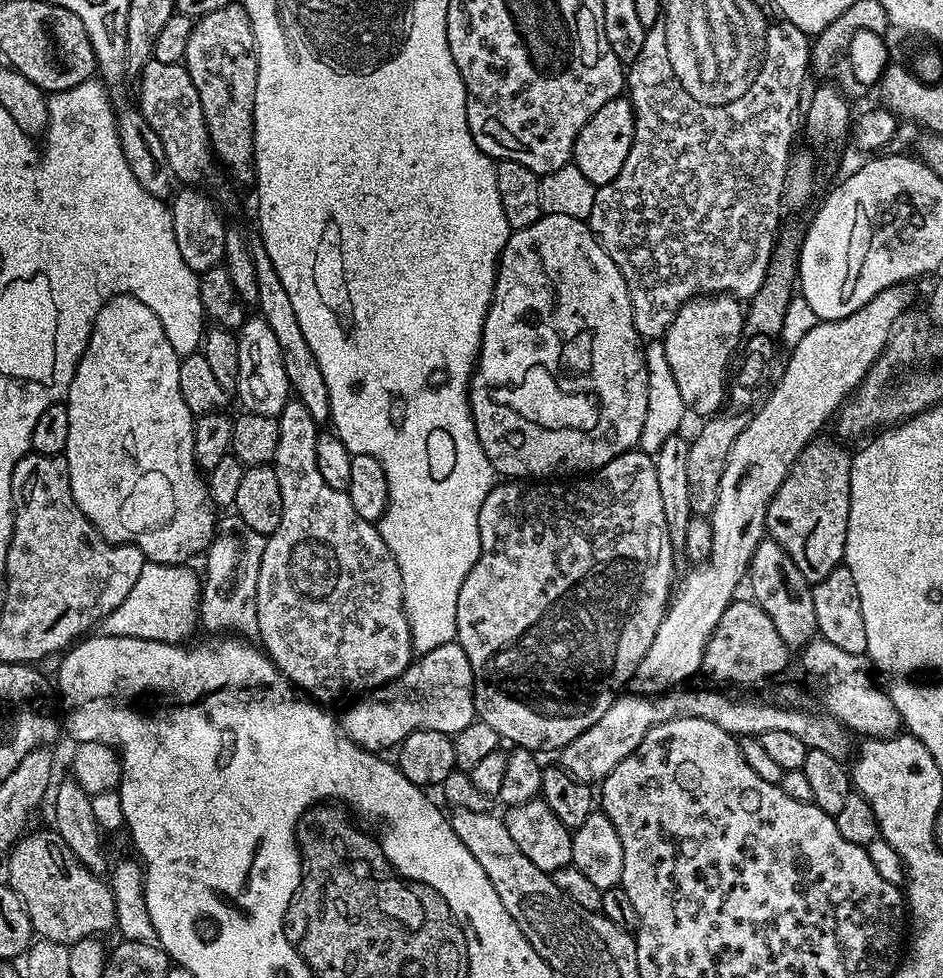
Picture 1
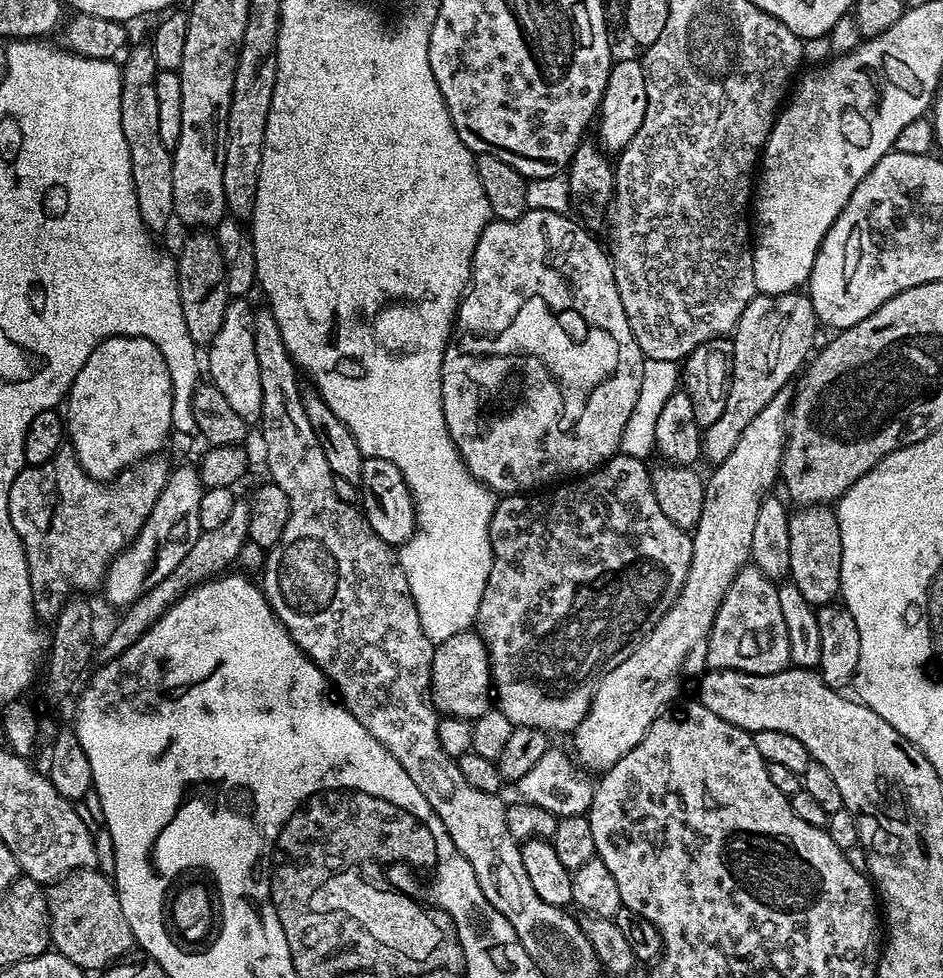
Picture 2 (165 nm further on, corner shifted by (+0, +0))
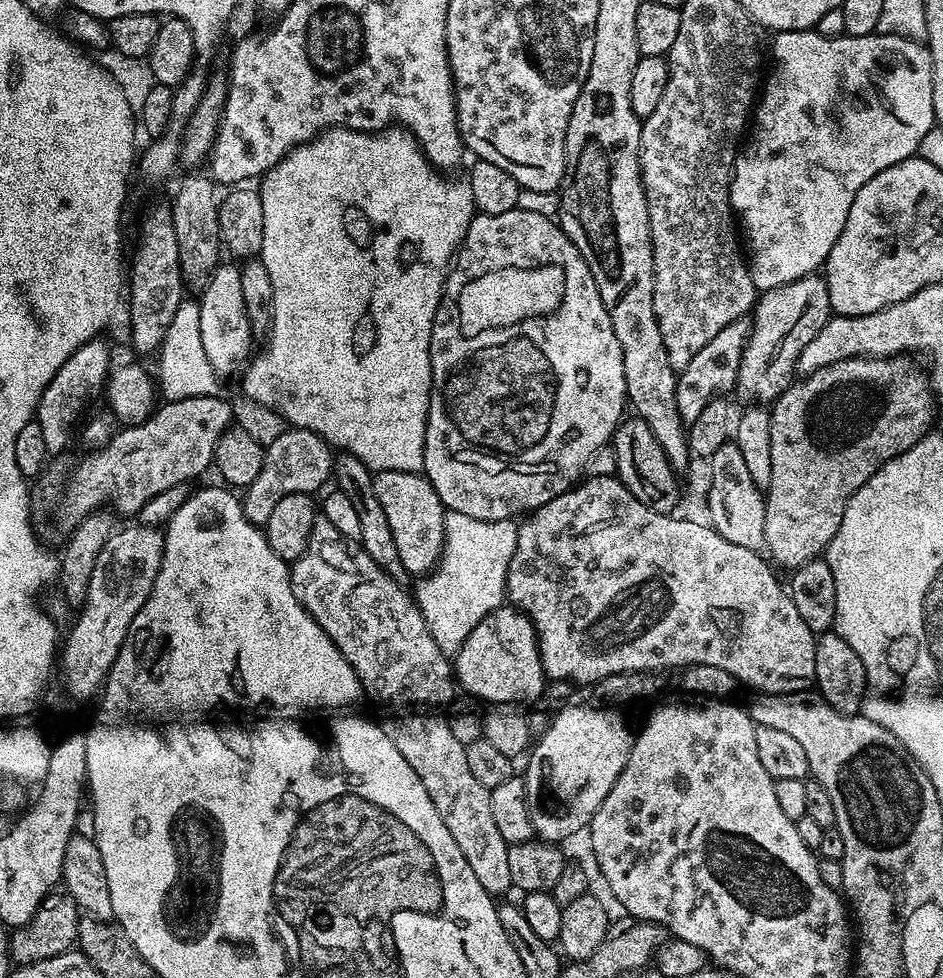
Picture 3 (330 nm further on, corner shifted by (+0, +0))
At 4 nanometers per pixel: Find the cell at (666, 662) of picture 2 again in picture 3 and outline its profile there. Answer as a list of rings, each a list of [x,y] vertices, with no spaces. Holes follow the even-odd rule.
[[[621,672],[619,676],[597,680],[595,684],[585,687],[581,696],[570,697],[568,705],[557,716],[551,717],[547,730],[535,741],[527,757],[528,769],[522,772],[524,794],[528,798],[528,819],[533,833],[539,839],[545,842],[561,842],[560,840],[570,839],[583,828],[585,831],[591,825],[598,806],[602,806],[602,798],[610,794],[610,786],[614,786],[618,774],[622,774],[630,758],[634,732],[624,725],[623,708],[631,700],[654,691],[655,678],[655,675],[642,672]]]

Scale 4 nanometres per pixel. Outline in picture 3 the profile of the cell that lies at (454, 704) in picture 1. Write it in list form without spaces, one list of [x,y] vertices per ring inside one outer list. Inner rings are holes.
[[[511,606],[495,608],[460,644],[454,657],[455,683],[465,688],[469,697],[485,700],[485,705],[518,704],[528,706],[544,692],[546,677],[536,631],[525,612]]]

